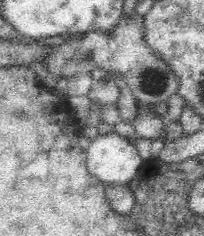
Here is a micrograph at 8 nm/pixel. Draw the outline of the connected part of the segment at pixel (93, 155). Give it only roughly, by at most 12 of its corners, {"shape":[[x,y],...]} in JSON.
{"shape":[[115,131],[91,139],[89,172],[104,184],[129,183],[143,162]]}

